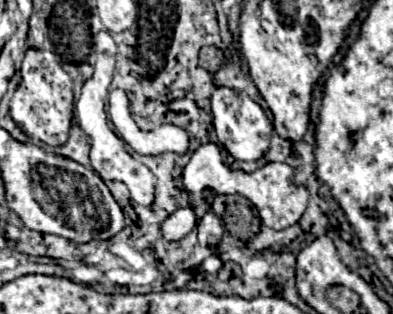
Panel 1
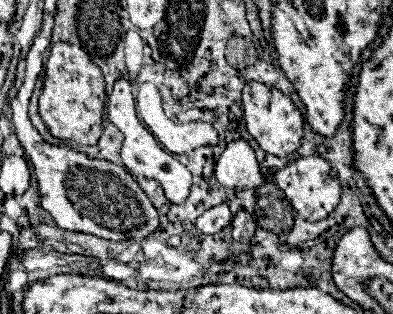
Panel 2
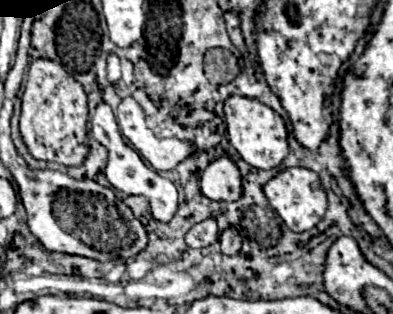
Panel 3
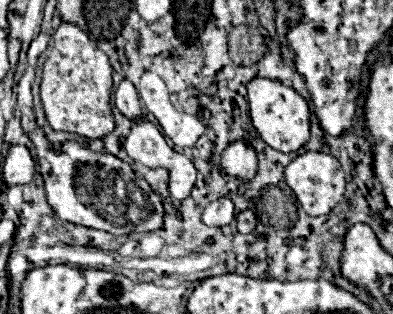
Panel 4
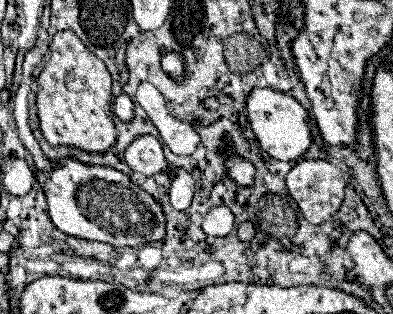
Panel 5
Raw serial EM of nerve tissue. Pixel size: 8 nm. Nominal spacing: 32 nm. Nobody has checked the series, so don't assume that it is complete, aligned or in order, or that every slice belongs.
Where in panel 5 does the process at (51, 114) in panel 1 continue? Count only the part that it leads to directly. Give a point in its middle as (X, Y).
(75, 89)

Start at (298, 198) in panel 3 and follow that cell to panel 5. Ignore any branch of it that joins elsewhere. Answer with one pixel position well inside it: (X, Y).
(319, 187)

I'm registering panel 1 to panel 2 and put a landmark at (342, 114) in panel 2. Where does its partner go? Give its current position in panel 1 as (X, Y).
(312, 123)

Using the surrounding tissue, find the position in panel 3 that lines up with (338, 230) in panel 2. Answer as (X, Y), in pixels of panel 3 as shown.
(324, 239)

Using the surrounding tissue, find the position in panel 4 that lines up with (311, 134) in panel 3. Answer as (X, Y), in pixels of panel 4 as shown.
(332, 118)

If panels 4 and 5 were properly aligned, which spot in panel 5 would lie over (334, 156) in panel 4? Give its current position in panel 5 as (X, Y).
(332, 162)

